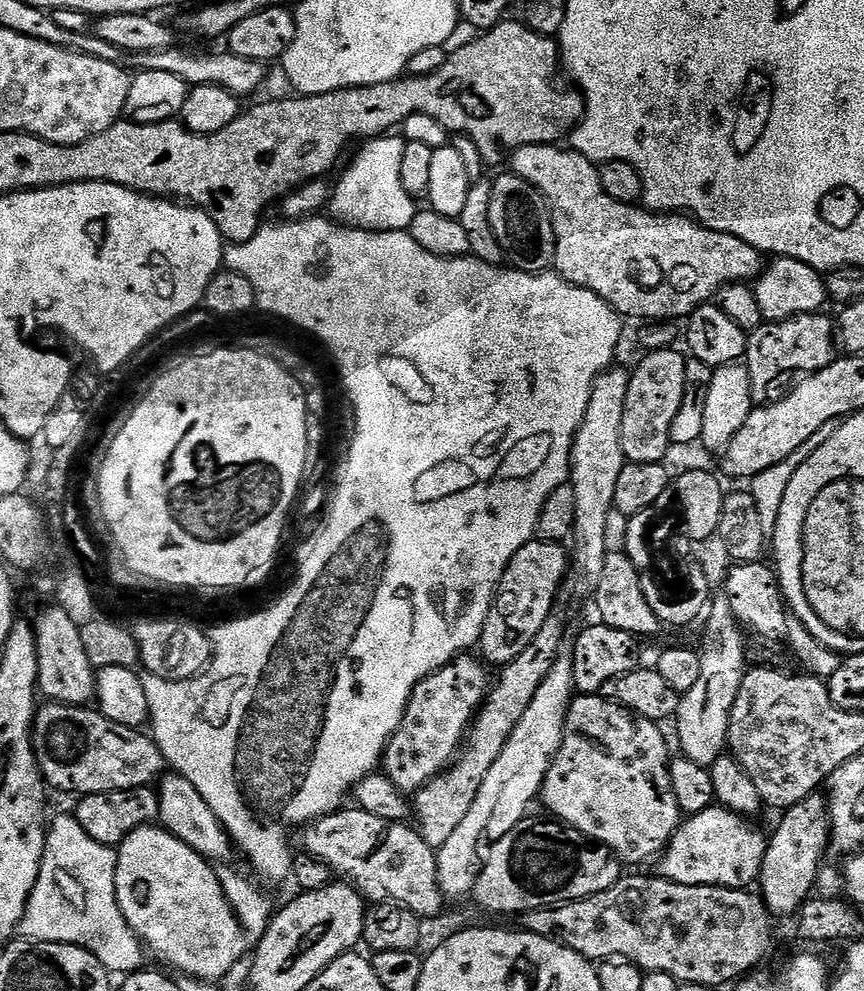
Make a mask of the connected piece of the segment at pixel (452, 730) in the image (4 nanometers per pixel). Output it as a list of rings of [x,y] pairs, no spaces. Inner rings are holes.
[[[457,656],[434,674],[420,680],[418,686],[414,686],[402,722],[396,733],[388,739],[382,757],[383,775],[390,778],[401,793],[419,792],[425,784],[447,772],[457,759],[465,743],[466,733],[483,708],[490,691],[489,669],[473,656]]]

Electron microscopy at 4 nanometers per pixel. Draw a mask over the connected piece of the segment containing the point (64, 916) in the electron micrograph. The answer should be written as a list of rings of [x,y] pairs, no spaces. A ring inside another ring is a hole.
[[[75,815],[51,821],[44,838],[44,857],[38,882],[24,909],[19,931],[36,944],[73,944],[93,952],[113,973],[137,971],[142,948],[122,922],[116,901],[116,869],[109,853],[82,830]]]

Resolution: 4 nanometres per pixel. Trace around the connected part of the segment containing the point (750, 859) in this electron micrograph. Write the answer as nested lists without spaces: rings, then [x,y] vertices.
[[[719,806],[707,808],[702,814],[689,816],[681,823],[672,837],[664,860],[665,881],[689,890],[716,890],[712,888],[748,888],[757,883],[762,870],[764,855],[768,849],[768,841],[756,828],[748,828],[740,821],[739,815]]]

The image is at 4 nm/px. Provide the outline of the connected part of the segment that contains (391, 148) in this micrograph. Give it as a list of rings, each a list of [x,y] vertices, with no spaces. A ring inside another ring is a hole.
[[[385,134],[365,141],[352,165],[344,172],[330,192],[331,219],[342,222],[349,230],[366,232],[404,232],[411,229],[418,211],[417,201],[402,190],[402,157],[407,144],[405,137]]]

